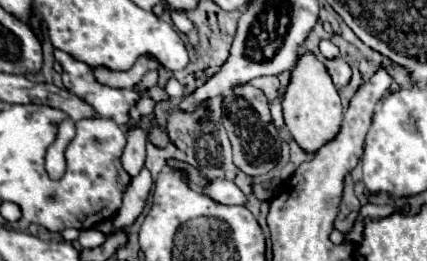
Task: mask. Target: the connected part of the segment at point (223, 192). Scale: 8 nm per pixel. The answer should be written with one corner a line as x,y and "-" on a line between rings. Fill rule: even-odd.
226,179
208,181
208,185
204,187
204,195
224,205
244,205
246,203
246,195
242,195
242,191
232,181
226,181

